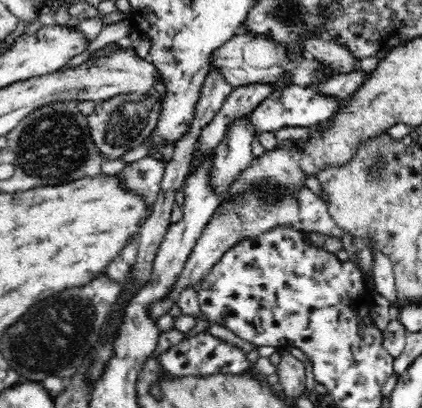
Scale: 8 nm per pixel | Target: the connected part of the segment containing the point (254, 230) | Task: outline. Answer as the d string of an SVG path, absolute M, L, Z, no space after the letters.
M306 187L300 188L295 194L290 194L278 200L276 205L275 203L271 203L270 200L266 200L262 194L254 192L254 188L247 194L229 202L221 205L211 221L207 223L200 239L198 239L186 263L184 263L182 271L176 277L176 283L172 285L172 289L164 297L158 297L158 301L154 301L154 303L148 305L148 313L146 314L152 320L158 321L162 316L168 314L170 309L176 305L180 292L184 288L194 287L212 269L212 266L218 263L222 254L226 253L233 245L242 241L243 238L260 235L260 233L272 229L276 225L290 225L300 231L305 231L307 234L316 232L316 234L336 239L341 239L344 235L343 229L332 220L327 202Z

